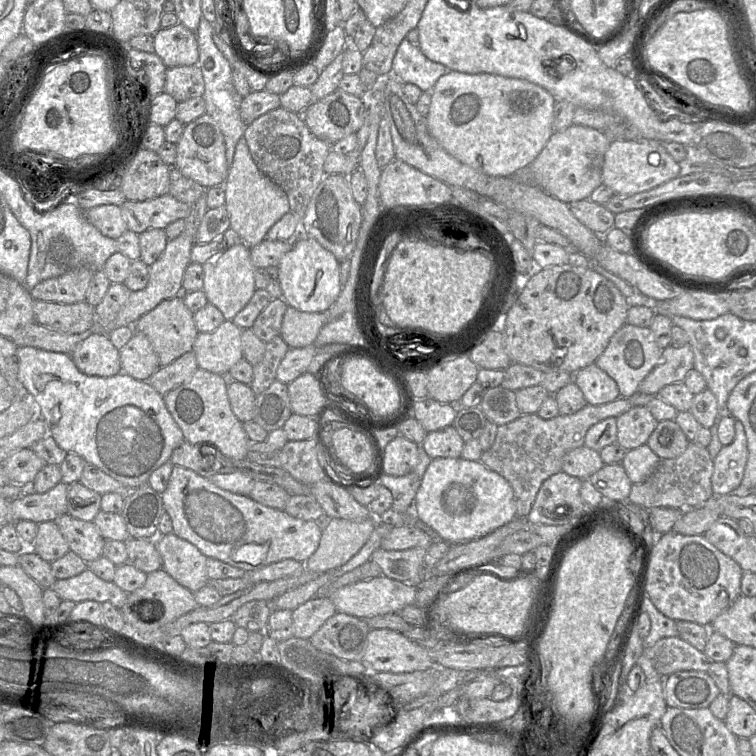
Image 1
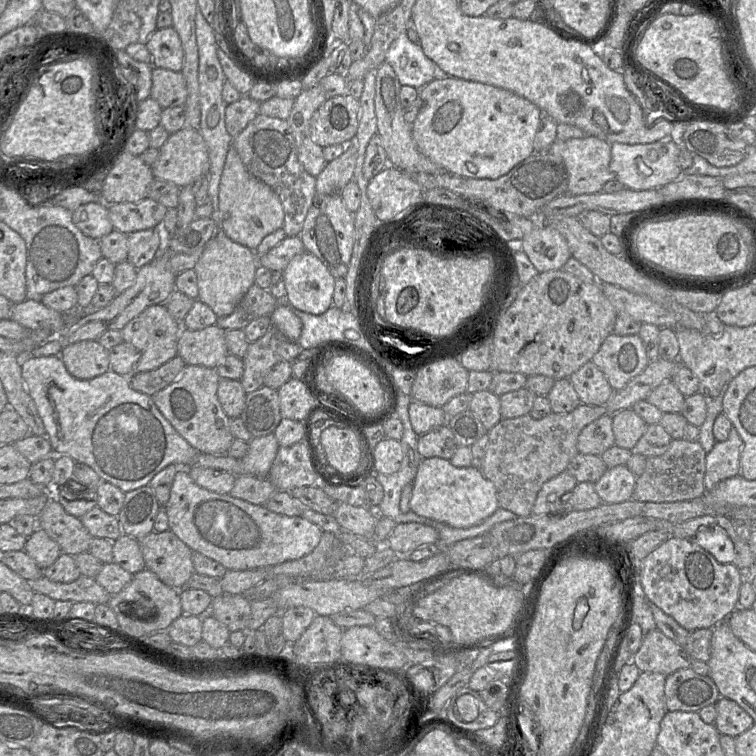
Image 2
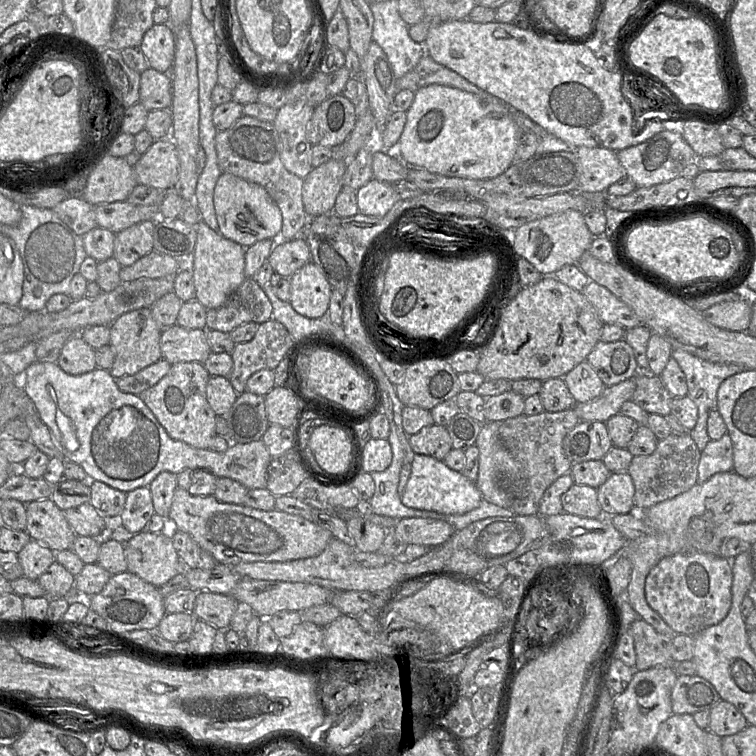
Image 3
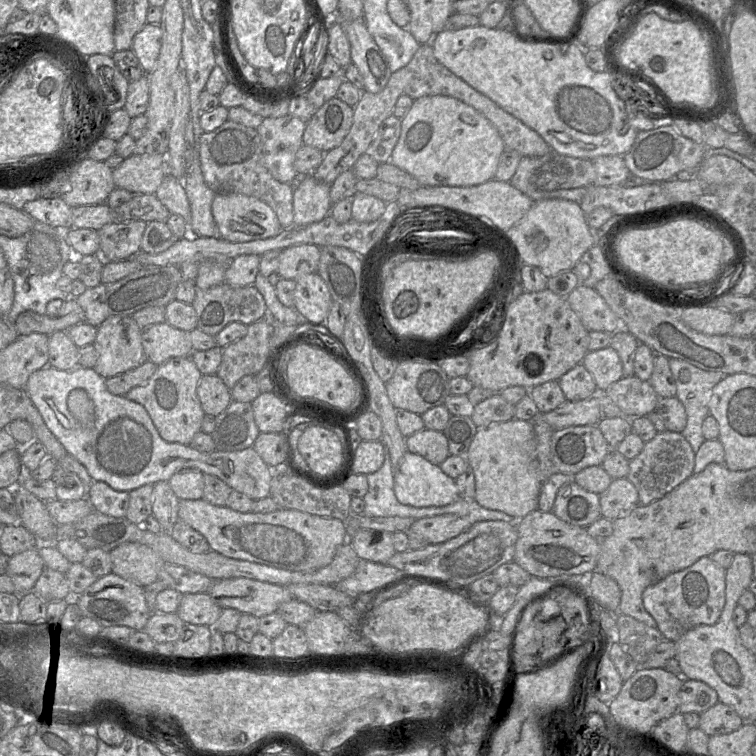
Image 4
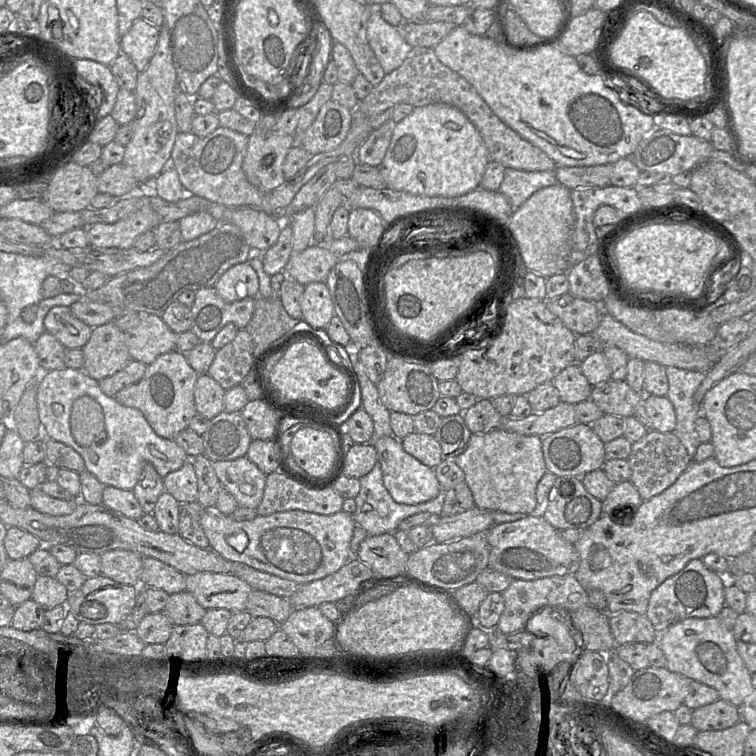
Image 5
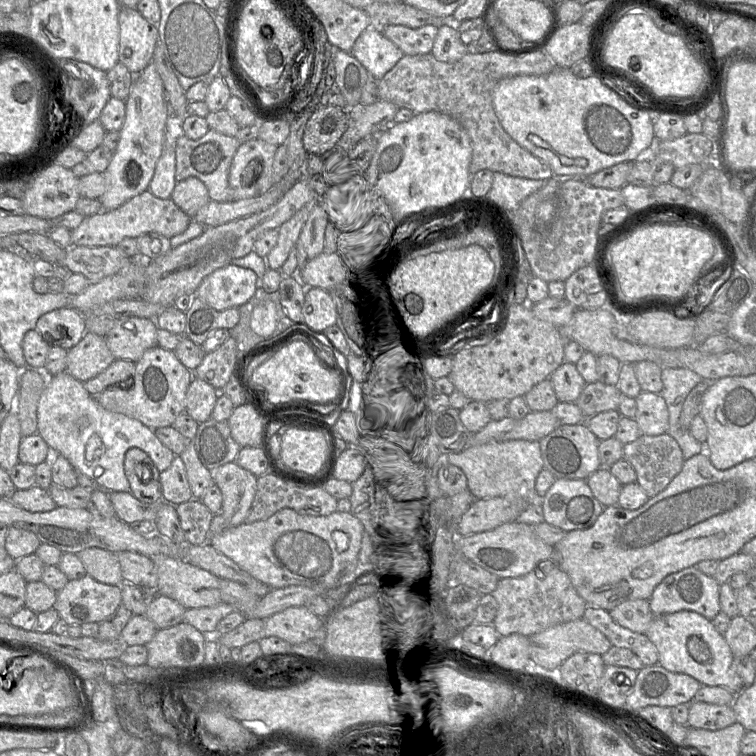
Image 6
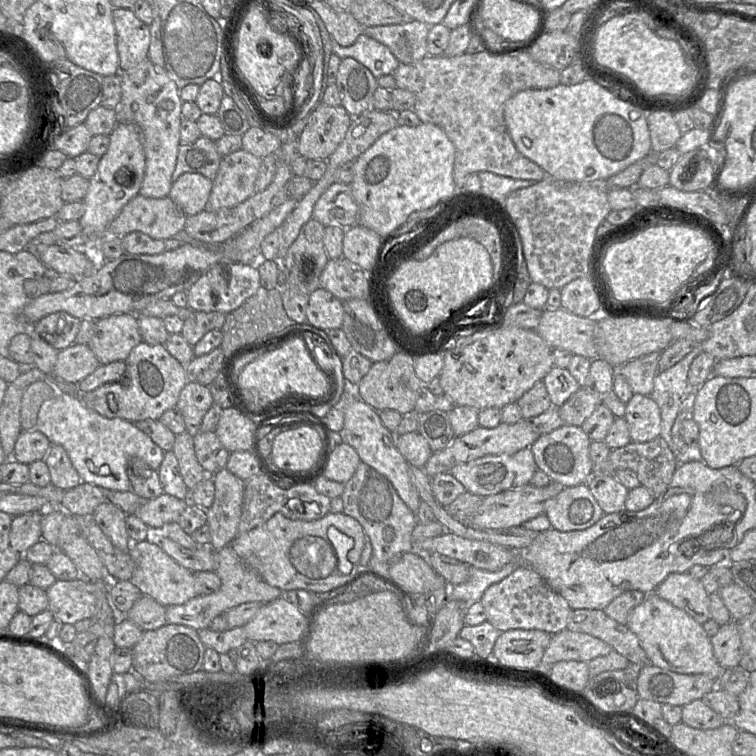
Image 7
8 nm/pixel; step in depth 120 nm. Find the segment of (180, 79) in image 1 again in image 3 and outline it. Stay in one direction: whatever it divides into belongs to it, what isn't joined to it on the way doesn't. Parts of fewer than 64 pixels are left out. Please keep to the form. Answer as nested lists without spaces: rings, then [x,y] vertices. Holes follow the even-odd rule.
[[[148,68],[140,74],[139,103],[148,111],[169,108],[172,103],[170,75]]]

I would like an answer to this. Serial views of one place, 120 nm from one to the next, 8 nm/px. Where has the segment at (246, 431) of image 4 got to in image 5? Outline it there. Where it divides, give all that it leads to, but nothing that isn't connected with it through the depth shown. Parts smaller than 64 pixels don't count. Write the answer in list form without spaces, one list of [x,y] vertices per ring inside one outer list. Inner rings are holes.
[[[222,411],[209,420],[206,431],[201,435],[204,445],[203,454],[211,461],[227,461],[246,456],[253,440],[246,427],[241,411]]]

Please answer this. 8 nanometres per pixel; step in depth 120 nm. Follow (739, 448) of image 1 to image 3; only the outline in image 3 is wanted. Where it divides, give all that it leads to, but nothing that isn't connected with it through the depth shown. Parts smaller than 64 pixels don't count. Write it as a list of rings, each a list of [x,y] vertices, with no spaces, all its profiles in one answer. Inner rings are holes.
[[[728,433],[718,440],[710,440],[701,451],[698,464],[697,483],[703,483],[718,472],[728,472],[733,470],[733,444]]]

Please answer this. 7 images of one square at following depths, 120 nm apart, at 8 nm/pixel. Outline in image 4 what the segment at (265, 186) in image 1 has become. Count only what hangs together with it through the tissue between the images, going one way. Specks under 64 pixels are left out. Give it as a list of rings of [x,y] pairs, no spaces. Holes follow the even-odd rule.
[[[216,193],[212,201],[212,215],[217,225],[217,235],[230,242],[271,238],[283,229],[276,213],[268,204],[240,193]]]

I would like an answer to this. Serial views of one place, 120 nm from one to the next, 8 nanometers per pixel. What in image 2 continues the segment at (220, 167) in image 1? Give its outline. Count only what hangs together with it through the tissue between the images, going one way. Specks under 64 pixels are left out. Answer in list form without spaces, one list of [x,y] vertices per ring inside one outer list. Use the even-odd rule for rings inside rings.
[[[182,128],[171,134],[159,149],[158,158],[151,169],[155,179],[172,182],[178,187],[192,185],[201,175],[208,174],[208,150],[199,129]]]

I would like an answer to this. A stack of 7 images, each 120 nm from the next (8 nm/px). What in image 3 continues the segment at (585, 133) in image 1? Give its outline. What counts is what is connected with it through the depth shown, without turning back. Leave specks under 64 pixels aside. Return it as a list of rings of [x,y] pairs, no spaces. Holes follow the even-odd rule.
[[[581,146],[575,149],[581,164],[581,176],[577,192],[601,192],[625,177],[626,170],[616,151],[604,147]]]

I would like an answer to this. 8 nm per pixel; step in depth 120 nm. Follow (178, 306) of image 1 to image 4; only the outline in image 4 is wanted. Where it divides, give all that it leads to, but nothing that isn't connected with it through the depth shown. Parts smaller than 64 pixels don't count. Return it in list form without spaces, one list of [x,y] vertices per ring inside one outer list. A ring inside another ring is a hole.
[[[113,316],[97,327],[97,336],[93,345],[98,352],[94,370],[103,378],[111,378],[134,369],[147,361],[142,345],[143,329],[132,316]]]

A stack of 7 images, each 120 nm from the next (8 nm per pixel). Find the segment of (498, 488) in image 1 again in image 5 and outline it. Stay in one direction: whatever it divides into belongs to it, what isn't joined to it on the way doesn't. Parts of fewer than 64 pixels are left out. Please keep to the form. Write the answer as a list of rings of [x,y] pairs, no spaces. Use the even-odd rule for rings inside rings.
[[[392,436],[374,438],[371,441],[377,452],[377,460],[381,465],[383,484],[392,498],[400,504],[415,505],[435,498],[441,492],[434,468],[421,463],[407,453],[401,440]]]

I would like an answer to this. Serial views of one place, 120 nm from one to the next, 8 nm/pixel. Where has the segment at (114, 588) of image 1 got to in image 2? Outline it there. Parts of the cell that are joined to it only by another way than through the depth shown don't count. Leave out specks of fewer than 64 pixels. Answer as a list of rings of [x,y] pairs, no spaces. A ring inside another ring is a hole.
[[[80,576],[71,583],[53,582],[46,577],[28,581],[34,593],[46,595],[56,601],[91,602],[107,604],[112,596],[95,578]]]

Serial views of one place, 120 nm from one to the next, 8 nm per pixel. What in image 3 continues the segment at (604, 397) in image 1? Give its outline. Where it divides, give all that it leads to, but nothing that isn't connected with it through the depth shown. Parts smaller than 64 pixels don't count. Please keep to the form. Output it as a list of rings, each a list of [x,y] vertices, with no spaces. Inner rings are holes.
[[[587,360],[574,367],[563,379],[574,397],[575,403],[593,400],[603,392],[605,387],[608,387]]]

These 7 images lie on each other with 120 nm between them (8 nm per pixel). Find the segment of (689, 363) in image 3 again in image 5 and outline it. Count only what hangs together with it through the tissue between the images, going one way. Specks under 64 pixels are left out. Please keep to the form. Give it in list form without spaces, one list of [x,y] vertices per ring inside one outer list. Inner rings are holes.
[[[666,366],[666,374],[669,381],[667,397],[675,408],[677,420],[673,433],[685,446],[692,461],[701,444],[695,423],[702,414],[702,404],[695,402],[694,393],[705,379],[706,372]]]

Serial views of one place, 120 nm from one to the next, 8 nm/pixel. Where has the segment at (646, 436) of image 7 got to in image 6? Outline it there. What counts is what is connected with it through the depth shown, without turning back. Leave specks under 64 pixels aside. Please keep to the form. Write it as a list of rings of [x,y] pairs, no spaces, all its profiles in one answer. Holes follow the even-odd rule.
[[[642,391],[636,398],[635,421],[642,435],[657,436],[669,430],[669,410],[660,393]]]

